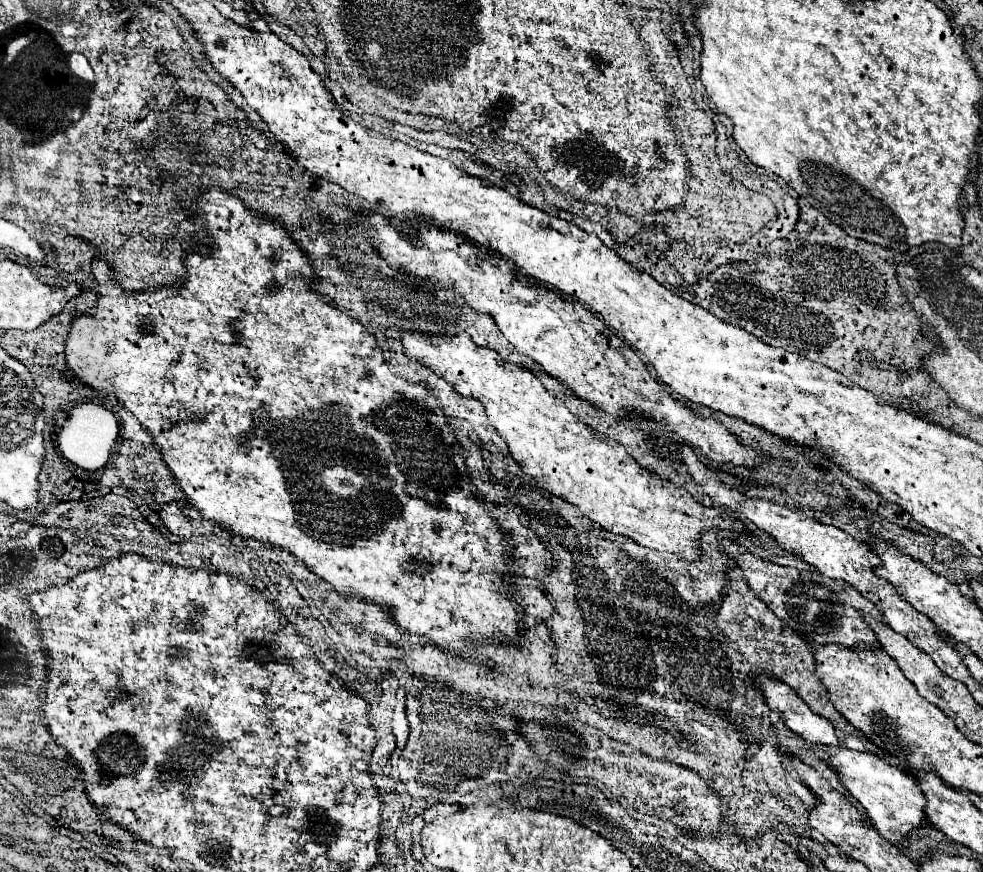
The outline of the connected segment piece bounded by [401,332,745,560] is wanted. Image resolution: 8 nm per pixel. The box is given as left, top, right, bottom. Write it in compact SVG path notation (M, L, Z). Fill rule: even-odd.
M403 332L401 340L405 354L441 374L459 394L483 402L489 422L503 436L525 474L533 476L545 490L575 504L605 530L629 536L637 544L659 552L683 554L687 560L699 558L699 536L703 532L711 528L745 530L737 512L701 506L687 490L641 468L623 444L591 430L571 414L565 402L551 396L531 370L505 362L495 350L477 346L467 332L435 336Z

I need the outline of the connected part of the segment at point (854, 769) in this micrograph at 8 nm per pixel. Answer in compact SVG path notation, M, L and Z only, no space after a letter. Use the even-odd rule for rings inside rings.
M839 744L839 746L827 746L827 754L841 784L865 808L869 820L873 822L873 826L879 830L879 834L885 840L889 840L891 844L897 844L907 832L923 824L925 798L921 788L913 780L913 776L891 766L889 762L885 762L873 752L857 752Z

